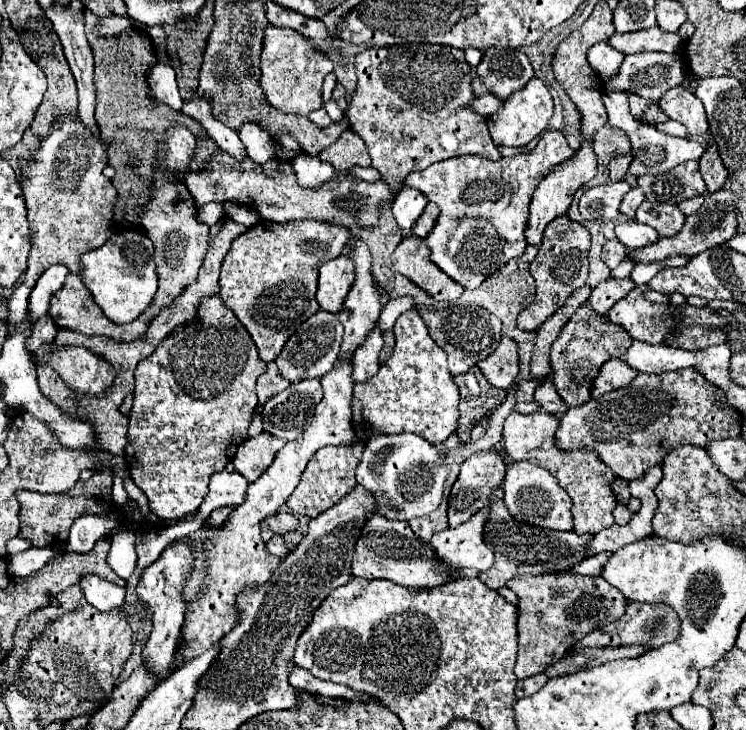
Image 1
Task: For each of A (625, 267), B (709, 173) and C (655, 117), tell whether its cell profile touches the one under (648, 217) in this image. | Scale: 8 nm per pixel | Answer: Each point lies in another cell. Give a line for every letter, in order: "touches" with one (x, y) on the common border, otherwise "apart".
A: apart
B: apart
C: apart

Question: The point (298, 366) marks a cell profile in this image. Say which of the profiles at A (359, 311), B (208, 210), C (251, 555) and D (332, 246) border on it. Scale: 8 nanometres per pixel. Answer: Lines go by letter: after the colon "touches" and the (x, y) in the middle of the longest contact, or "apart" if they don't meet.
A: touches (342, 334)
B: apart
C: touches (331, 369)
D: touches (294, 332)

